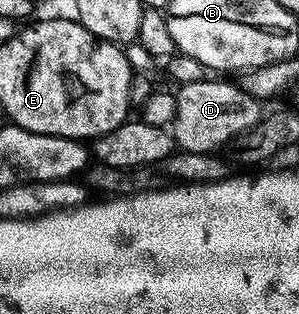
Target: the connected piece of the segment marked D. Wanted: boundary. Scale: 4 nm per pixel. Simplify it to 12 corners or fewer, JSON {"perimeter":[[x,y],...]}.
{"perimeter":[[234,80],[180,84],[170,131],[215,153],[265,116]]}

